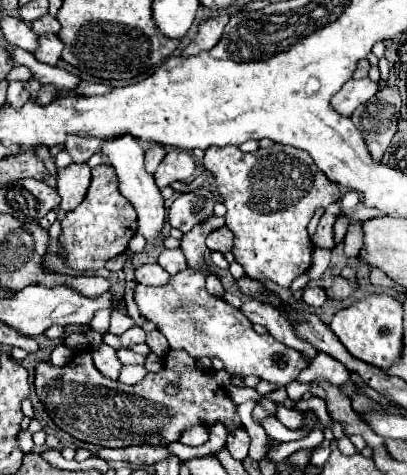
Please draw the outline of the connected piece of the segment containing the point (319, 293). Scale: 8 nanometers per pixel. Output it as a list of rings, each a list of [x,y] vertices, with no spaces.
[[[307,288],[303,292],[303,302],[307,302],[309,306],[323,306],[325,300],[327,300],[327,294],[323,288]]]

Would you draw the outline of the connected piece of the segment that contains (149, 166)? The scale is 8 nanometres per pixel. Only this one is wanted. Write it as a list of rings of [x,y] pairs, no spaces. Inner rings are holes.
[[[153,144],[147,152],[145,152],[145,170],[151,170],[151,174],[155,174],[157,164],[161,162],[161,158],[167,154],[167,148],[161,144]]]

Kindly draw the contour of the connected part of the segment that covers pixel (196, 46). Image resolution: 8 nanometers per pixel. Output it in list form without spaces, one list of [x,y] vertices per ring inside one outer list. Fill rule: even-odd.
[[[221,14],[217,18],[201,22],[195,40],[183,50],[183,56],[193,56],[203,50],[211,50],[221,40],[221,34],[223,34],[223,28],[227,26],[227,22],[229,22],[227,14]]]

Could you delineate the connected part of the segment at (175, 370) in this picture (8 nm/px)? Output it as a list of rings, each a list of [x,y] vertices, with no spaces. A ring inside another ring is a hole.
[[[81,350],[75,352],[75,356],[65,364],[65,366],[53,366],[51,362],[39,362],[35,368],[35,392],[39,402],[45,406],[47,414],[51,420],[71,434],[77,440],[91,442],[97,446],[107,446],[107,448],[125,448],[125,446],[139,446],[139,444],[167,444],[173,440],[179,440],[181,432],[187,430],[193,424],[207,424],[213,426],[215,422],[223,422],[227,430],[233,430],[241,426],[241,420],[237,416],[237,406],[229,398],[223,386],[219,386],[211,374],[199,372],[195,368],[193,358],[189,354],[181,354],[181,350],[171,350],[163,358],[163,370],[157,374],[147,374],[139,384],[125,386],[119,380],[109,380],[105,378],[93,364],[91,350]],[[177,382],[181,392],[177,396],[167,396],[165,394],[165,384]]]

